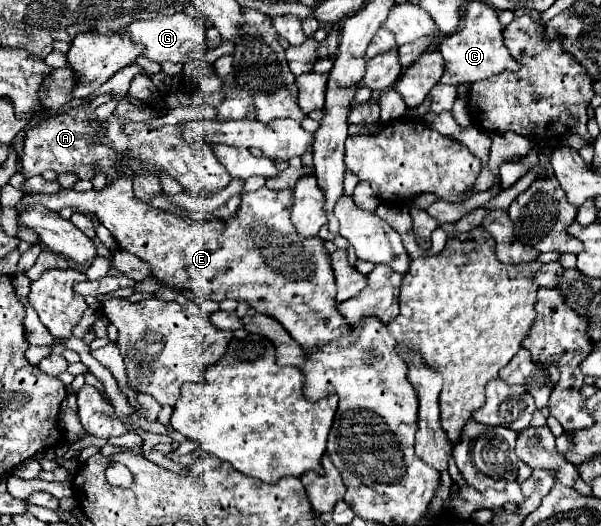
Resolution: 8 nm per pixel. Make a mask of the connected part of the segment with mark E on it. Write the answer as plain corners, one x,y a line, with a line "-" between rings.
118,179
102,191
80,193
64,189
56,195
38,193
24,197
18,211
30,203
40,203
52,211
70,207
78,213
98,213
118,247
148,263
152,275
164,285
178,291
192,291
216,303
224,299
246,301
258,313
284,323
284,329
304,349
322,347
346,335
348,323
344,323
344,317
336,311
336,283
330,253
326,253
320,237
300,239
292,227
292,187
280,191
262,187
244,193
240,209
226,221
188,221
148,207
134,197
130,179

